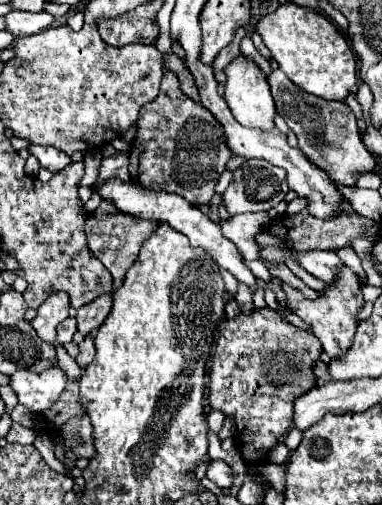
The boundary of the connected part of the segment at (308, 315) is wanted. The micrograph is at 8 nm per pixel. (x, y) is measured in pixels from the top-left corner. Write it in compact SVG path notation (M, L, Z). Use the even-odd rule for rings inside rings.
M343 266L343 268L339 270L337 282L333 282L331 288L329 288L327 292L323 292L323 296L321 296L319 300L315 300L315 302L305 300L303 294L301 294L299 290L291 288L289 284L281 284L281 288L283 288L285 294L287 294L287 300L289 300L291 310L293 310L303 322L307 322L307 324L311 326L313 334L321 340L323 350L325 350L331 358L337 358L337 354L345 354L345 350L349 348L349 342L353 342L353 334L355 334L355 328L357 328L357 322L355 322L357 310L359 310L361 304L363 304L363 296L361 296L361 292L359 292L361 284L359 284L359 280L357 280L357 274L355 274L351 268Z

